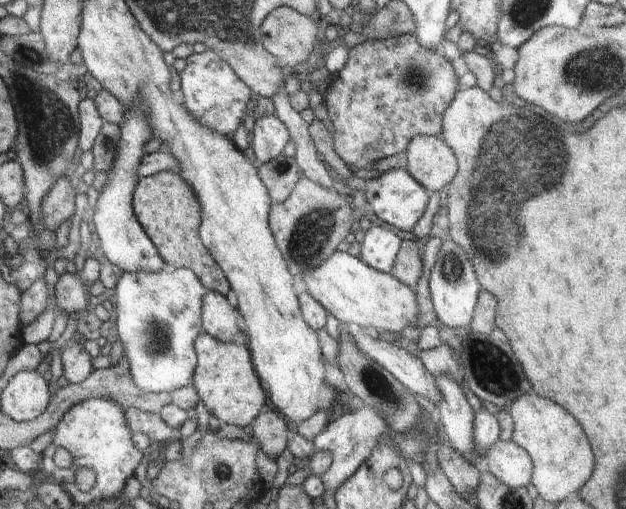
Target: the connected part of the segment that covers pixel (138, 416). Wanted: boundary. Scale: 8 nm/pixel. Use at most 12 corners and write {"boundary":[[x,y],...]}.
{"boundary":[[133,407],[124,410],[129,426],[151,442],[177,438],[160,414]]}

